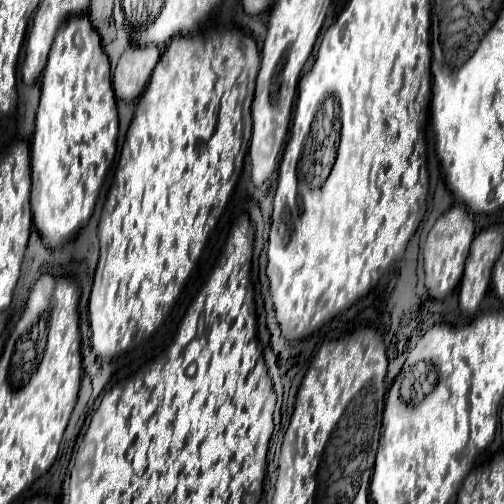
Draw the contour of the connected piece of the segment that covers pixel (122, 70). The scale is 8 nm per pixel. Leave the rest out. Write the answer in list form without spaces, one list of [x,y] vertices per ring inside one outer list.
[[[130,46],[114,72],[114,92],[116,98],[134,102],[142,96],[152,70],[160,58],[160,50],[156,46]]]

